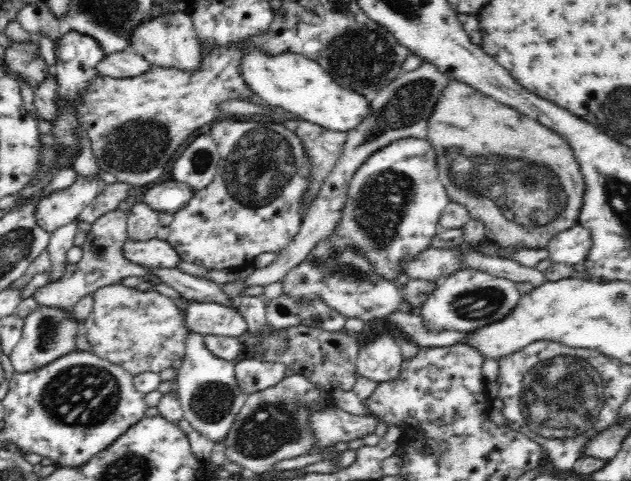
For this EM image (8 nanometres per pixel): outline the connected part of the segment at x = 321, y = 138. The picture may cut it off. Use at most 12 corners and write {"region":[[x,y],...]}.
{"region":[[301,119],[295,132],[310,164],[305,215],[340,159],[347,134]]}

